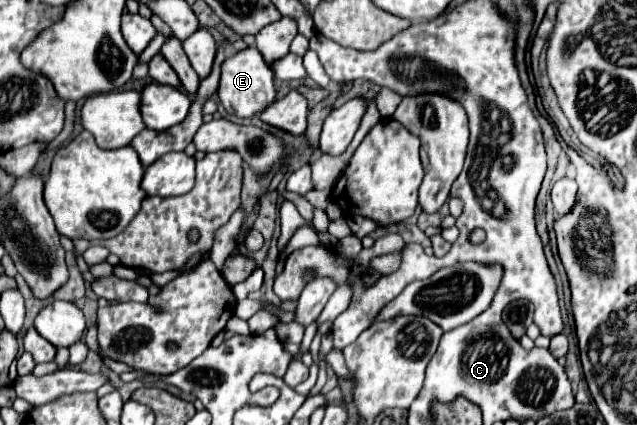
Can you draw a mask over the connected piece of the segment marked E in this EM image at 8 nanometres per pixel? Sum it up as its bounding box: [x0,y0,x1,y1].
[218,47,276,117]

